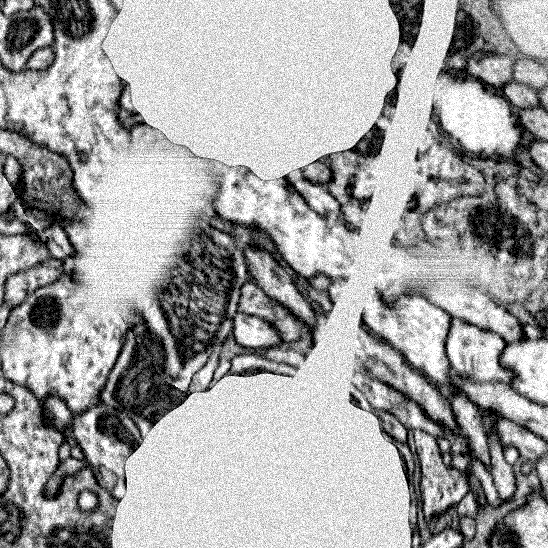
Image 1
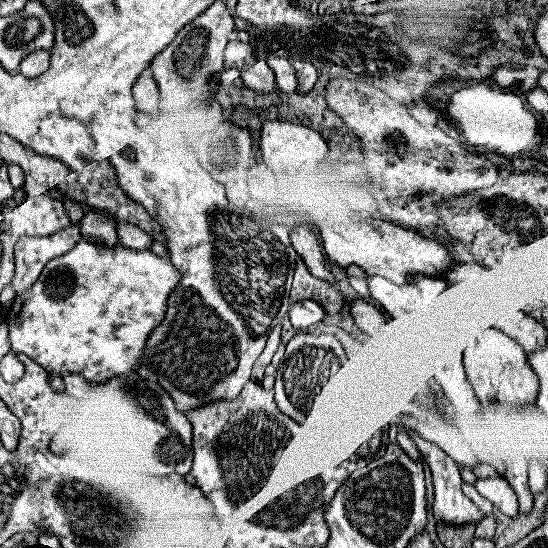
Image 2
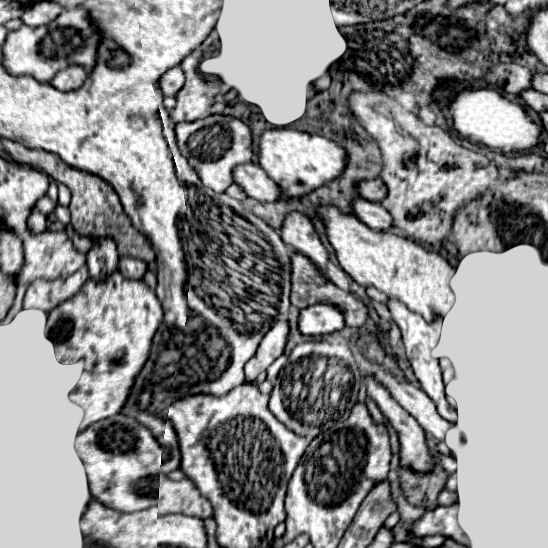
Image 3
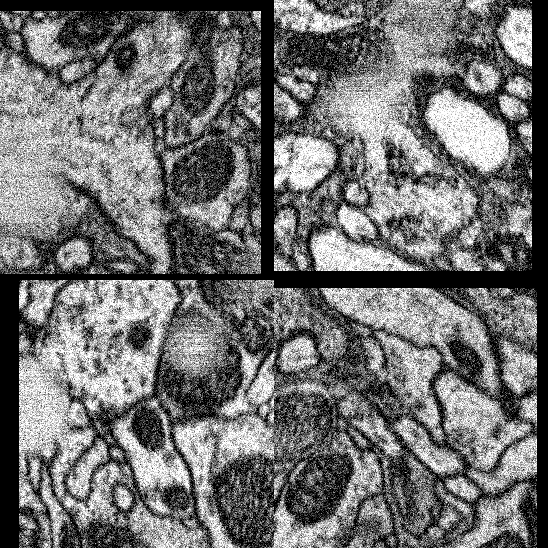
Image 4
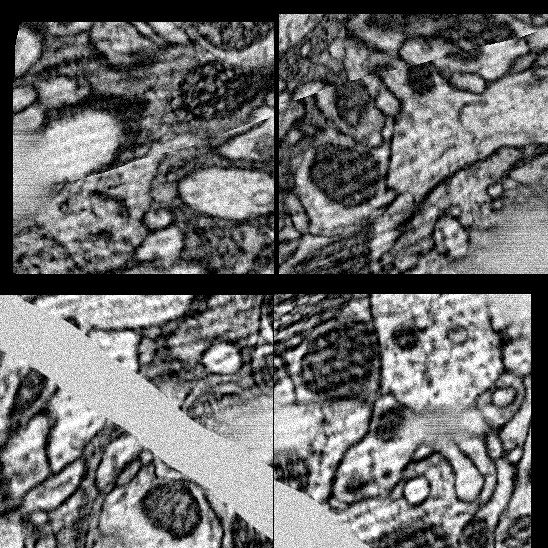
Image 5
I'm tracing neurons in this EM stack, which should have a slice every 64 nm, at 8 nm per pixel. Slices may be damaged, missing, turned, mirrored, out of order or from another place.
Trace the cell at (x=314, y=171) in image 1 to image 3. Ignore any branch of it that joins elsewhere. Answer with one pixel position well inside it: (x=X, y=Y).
(x=375, y=191)

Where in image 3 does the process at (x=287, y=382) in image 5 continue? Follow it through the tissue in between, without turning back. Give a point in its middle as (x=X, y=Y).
(x=272, y=346)

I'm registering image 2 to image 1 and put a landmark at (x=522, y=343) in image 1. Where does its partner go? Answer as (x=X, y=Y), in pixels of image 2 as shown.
(x=533, y=345)

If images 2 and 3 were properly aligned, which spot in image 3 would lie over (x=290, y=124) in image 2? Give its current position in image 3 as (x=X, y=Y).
(x=291, y=130)

